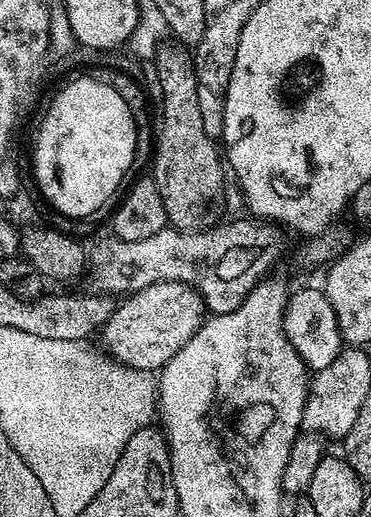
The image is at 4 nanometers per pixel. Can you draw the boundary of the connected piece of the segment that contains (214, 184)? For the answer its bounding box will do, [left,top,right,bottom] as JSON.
[152,43,223,230]

